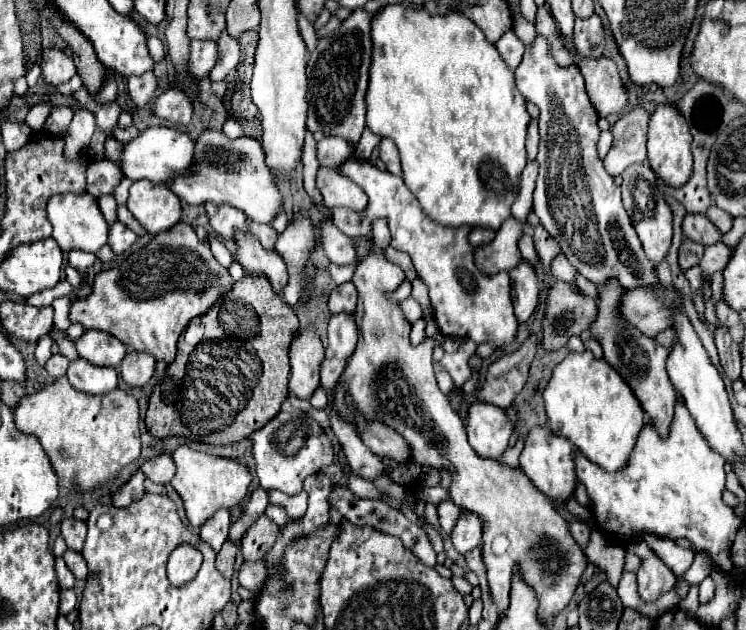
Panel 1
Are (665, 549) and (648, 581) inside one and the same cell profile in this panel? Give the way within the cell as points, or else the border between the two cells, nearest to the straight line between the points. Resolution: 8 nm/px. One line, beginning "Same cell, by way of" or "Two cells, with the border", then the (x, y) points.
Two cells, with the border (642, 537), (649, 545), (649, 548), (677, 575)

